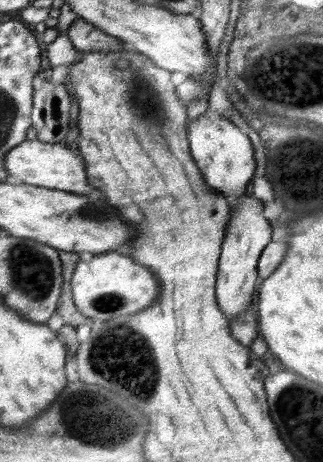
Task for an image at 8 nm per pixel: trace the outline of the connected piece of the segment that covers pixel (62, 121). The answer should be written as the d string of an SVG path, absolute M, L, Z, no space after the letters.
M67 65L55 66L51 80L36 83L30 117L33 128L37 130L37 139L41 142L64 142L70 130L71 99L64 84L67 70Z

